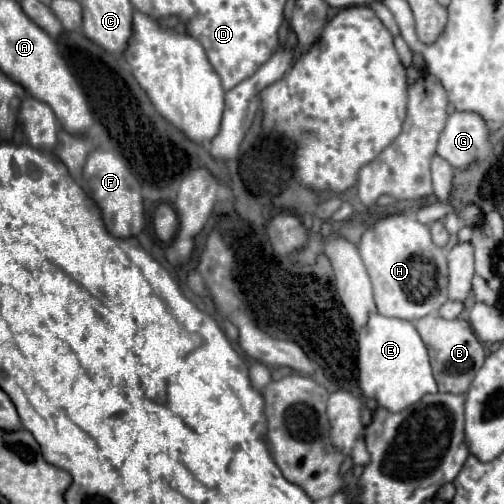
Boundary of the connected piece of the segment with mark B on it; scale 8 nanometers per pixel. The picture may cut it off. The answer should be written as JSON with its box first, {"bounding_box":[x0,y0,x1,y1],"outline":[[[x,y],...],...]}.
{"bounding_box":[415,316,485,394],"outline":[[[425,316],[415,324],[421,340],[425,342],[433,366],[433,376],[437,380],[439,392],[451,392],[451,394],[465,394],[467,388],[471,386],[471,380],[475,378],[475,372],[483,366],[485,360],[485,350],[477,336],[471,330],[471,324],[467,320],[455,318],[455,320],[445,320],[441,316]]]}

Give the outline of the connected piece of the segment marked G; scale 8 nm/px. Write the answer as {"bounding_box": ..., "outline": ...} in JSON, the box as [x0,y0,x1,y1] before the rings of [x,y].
{"bounding_box":[437,112,493,170],"outline":[[[453,112],[439,136],[437,154],[455,170],[465,170],[469,164],[491,152],[491,138],[493,134],[481,116],[471,112]]]}

